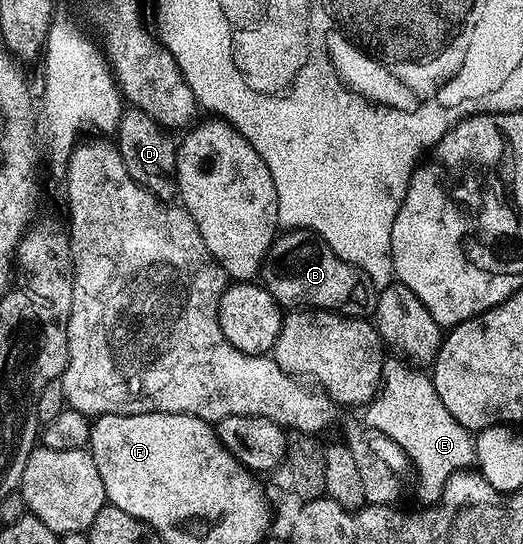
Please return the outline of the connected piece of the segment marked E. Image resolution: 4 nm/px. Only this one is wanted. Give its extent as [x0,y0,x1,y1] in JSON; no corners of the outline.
[364,356,475,503]

